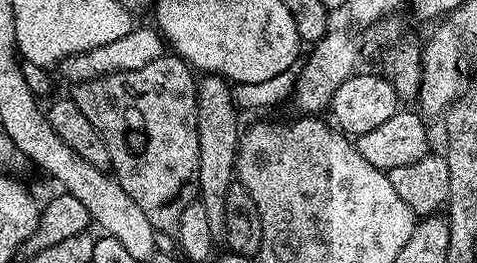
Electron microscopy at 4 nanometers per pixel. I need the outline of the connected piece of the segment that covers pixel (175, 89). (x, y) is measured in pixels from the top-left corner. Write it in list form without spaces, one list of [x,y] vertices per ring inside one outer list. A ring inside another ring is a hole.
[[[167,52],[162,58],[145,64],[143,68],[88,78],[85,82],[74,83],[73,86],[77,108],[85,112],[89,124],[93,124],[93,128],[97,128],[97,132],[105,140],[113,176],[121,184],[121,188],[125,188],[125,192],[133,196],[134,202],[141,207],[141,212],[145,212],[155,231],[178,231],[181,212],[185,212],[190,202],[196,201],[199,193],[196,85],[196,75],[187,59]]]

